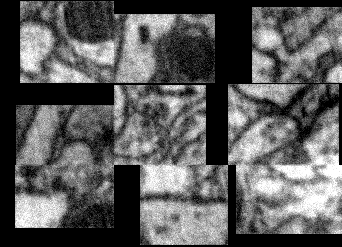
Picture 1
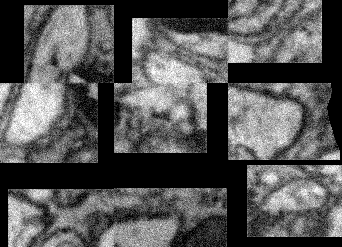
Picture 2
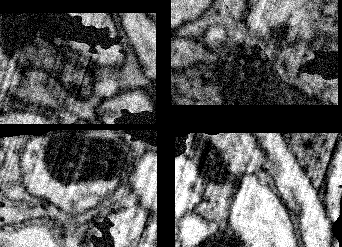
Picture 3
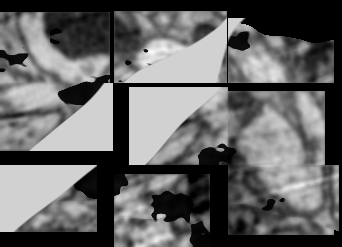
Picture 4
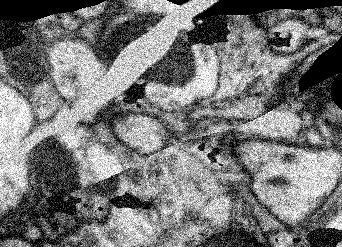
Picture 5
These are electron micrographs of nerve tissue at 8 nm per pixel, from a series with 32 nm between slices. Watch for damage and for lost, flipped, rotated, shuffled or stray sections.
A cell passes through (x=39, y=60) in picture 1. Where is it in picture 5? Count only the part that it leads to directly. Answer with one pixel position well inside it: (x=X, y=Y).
(x=77, y=71)

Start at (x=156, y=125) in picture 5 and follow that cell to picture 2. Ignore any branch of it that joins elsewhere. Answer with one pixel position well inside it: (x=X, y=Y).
(x=179, y=80)

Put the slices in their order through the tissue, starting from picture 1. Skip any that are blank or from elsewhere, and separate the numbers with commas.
1, 2, 3, 4, 5

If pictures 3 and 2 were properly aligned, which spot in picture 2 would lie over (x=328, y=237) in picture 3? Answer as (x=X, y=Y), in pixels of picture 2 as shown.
(x=29, y=82)

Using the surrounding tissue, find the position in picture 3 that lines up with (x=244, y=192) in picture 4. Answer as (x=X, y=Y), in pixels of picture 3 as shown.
(x=45, y=55)

